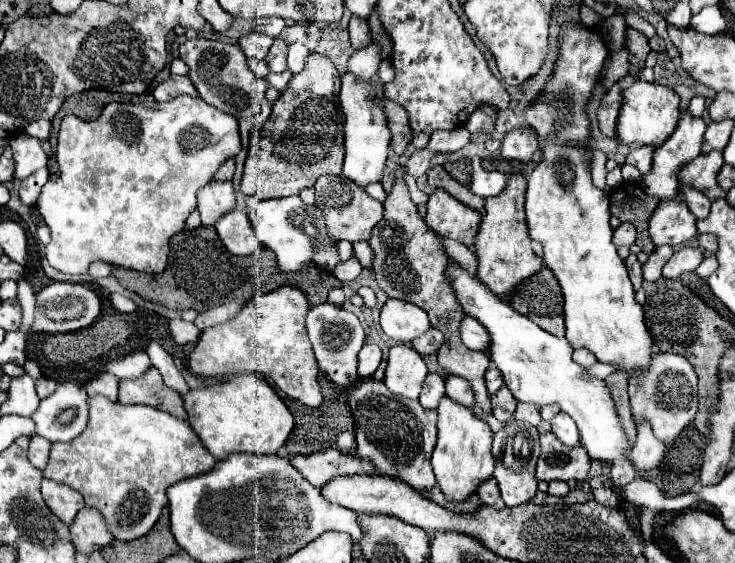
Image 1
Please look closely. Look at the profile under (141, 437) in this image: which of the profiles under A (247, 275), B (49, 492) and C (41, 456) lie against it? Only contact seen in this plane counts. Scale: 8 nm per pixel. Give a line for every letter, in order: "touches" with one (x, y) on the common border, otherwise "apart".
A: apart
B: touches (69, 486)
C: touches (49, 456)

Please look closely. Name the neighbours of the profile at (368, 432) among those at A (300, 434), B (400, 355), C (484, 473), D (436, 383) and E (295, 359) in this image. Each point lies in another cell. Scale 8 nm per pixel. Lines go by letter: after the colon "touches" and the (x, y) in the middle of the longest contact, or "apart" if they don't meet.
A: touches (354, 424)
B: touches (397, 394)
C: touches (434, 448)
D: touches (425, 408)
E: apart

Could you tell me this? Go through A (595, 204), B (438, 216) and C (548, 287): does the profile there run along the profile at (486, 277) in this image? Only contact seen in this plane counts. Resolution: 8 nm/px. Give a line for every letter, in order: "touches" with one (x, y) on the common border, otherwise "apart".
A: touches (524, 208)
B: touches (478, 228)
C: touches (523, 281)

